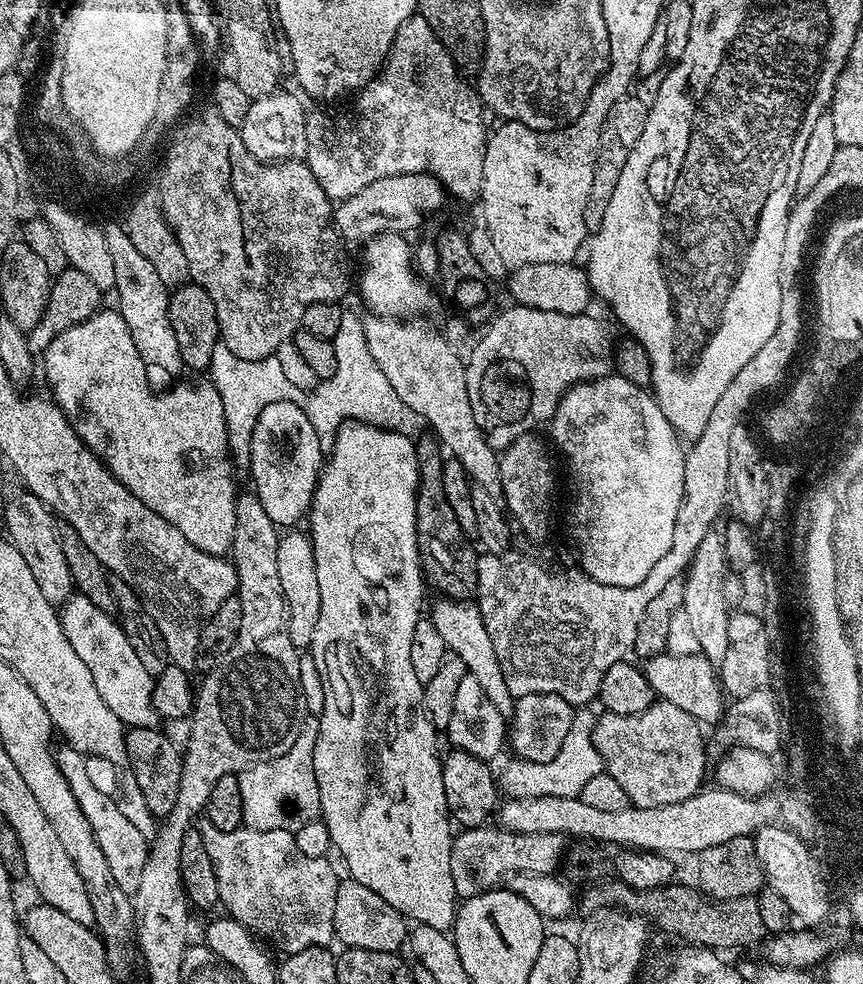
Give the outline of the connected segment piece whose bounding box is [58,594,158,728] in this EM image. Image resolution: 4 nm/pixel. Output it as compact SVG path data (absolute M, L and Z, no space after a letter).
M72 594L59 609L59 619L66 638L79 658L86 662L94 685L103 702L109 706L125 726L151 728L157 723L156 708L152 705L153 676L134 654L130 638L109 613L98 610L90 598Z

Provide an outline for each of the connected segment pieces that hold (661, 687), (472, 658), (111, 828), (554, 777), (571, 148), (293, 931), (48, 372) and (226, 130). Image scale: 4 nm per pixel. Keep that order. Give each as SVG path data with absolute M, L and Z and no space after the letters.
M661 654L647 657L642 671L650 686L656 691L660 700L670 702L686 710L701 725L719 725L726 711L726 693L720 686L717 669L702 654L694 656L673 656Z
M440 598L437 601L430 613L430 619L433 626L438 629L438 634L442 634L445 649L458 654L458 658L462 658L462 662L466 662L468 675L478 678L478 683L482 686L482 691L486 693L486 698L490 698L490 702L494 702L494 706L498 706L498 710L505 718L511 717L514 709L514 697L510 694L510 688L506 686L506 678L502 678L502 666L498 666L498 654L494 654L494 642L490 642L490 634L486 634L486 622L482 622L479 607L466 600Z
M67 746L61 748L61 752L59 749L55 753L56 765L66 778L70 790L74 790L74 798L82 814L86 814L86 822L90 822L94 838L98 846L102 846L102 854L106 854L106 863L110 866L110 874L114 874L114 882L118 882L118 886L122 886L124 892L129 894L136 892L138 882L142 882L142 870L146 870L150 841L144 838L141 831L118 810L113 797L107 791L104 793L92 781L92 776L88 773L89 761L85 755Z
M588 710L577 711L573 715L570 731L566 733L566 738L562 741L562 747L559 748L558 754L554 754L554 758L550 758L550 762L530 762L529 760L512 758L512 761L504 769L499 769L499 791L505 797L517 800L529 800L530 798L542 798L543 796L579 797L582 786L586 786L586 782L590 782L590 778L594 778L594 774L604 771L604 760L598 754L598 750L592 741L592 731L595 725L596 716L593 713L588 713Z
M584 112L574 123L551 132L536 131L516 120L503 121L498 125L500 127L491 131L483 155L483 180L478 198L482 202L482 224L507 269L542 262L571 263L577 259L576 254L583 242L585 245L588 233L584 210L592 190L601 134L592 132L592 136L588 136L588 128L580 132L580 124L584 124Z
M207 818L199 821L198 830L215 866L221 907L228 910L227 915L231 919L245 925L265 941L270 940L282 950L281 953L287 955L299 950L329 947L333 943L334 905L340 876L327 857L307 857L299 849L295 835L284 830L256 831L241 827L238 832L224 832Z
M111 311L95 312L86 322L70 326L70 330L50 342L42 360L51 399L63 410L77 438L103 459L112 476L134 498L182 530L186 542L198 546L198 550L211 556L231 553L238 487L228 453L222 398L218 398L218 390L211 382L176 384L169 392L152 392L148 385L149 369L134 346L134 338L130 338L130 330L126 330L126 322L119 311Z
M217 115L203 119L202 123L186 138L186 142L183 142L174 153L171 163L168 164L167 175L164 176L164 204L169 219L172 220L175 228L179 229L181 244L184 244L186 253L189 277L195 284L202 286L202 290L206 290L210 298L214 298L214 310L218 310L220 338L230 350L230 354L238 354L238 358L247 360L261 360L267 356L274 356L278 346L282 346L282 342L295 337L302 325L302 314L306 314L306 306L314 302L335 304L343 301L342 298L347 294L348 287L351 284L353 287L353 277L352 280L348 277L348 264L344 261L343 254L340 253L339 246L341 245L337 243L338 236L334 231L334 201L322 190L322 186L318 186L318 178L314 178L307 163L300 160L285 160L283 163L267 164L255 160L250 150L246 150L238 129L230 126Z

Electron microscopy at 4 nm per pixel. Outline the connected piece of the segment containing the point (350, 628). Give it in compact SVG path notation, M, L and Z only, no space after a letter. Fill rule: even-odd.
M350 420L340 425L334 433L332 444L332 457L327 457L326 463L323 465L320 478L316 482L316 493L312 499L311 509L306 517L306 528L312 537L312 549L314 550L314 570L318 570L318 590L322 597L322 606L318 610L318 623L314 626L314 638L310 645L310 653L317 663L318 670L321 672L322 682L325 688L325 704L324 709L319 712L318 727L316 728L316 745L314 746L314 778L318 782L318 794L320 795L320 816L325 826L330 830L330 838L332 839L332 847L344 859L344 864L348 867L347 875L353 880L362 882L362 886L370 886L370 890L374 890L374 894L378 894L378 898L386 898L386 902L390 902L390 906L394 906L394 910L398 910L409 921L416 924L425 924L426 926L434 926L434 930L442 930L448 932L455 925L456 910L458 907L458 897L454 890L454 878L450 878L450 850L452 849L452 838L454 835L454 824L448 815L448 807L446 806L446 790L442 790L442 756L436 753L436 736L438 730L426 718L424 707L422 706L422 694L424 686L418 682L418 677L414 675L414 669L410 663L410 638L414 638L414 626L422 618L420 607L423 606L424 592L426 593L426 581L420 570L420 551L418 550L418 538L416 537L416 491L418 490L418 482L420 481L420 459L416 453L416 440L410 436L404 436L400 432L393 432L390 428L378 428L375 424L366 424L363 420Z

